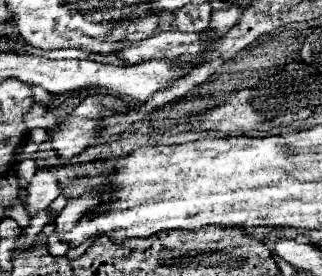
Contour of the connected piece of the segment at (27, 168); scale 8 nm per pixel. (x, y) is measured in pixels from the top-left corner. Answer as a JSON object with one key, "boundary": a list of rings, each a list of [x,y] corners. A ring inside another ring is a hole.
{"boundary":[[[26,159],[16,166],[16,174],[18,177],[25,179],[27,182],[33,178],[36,172],[36,162],[32,159]]]}

